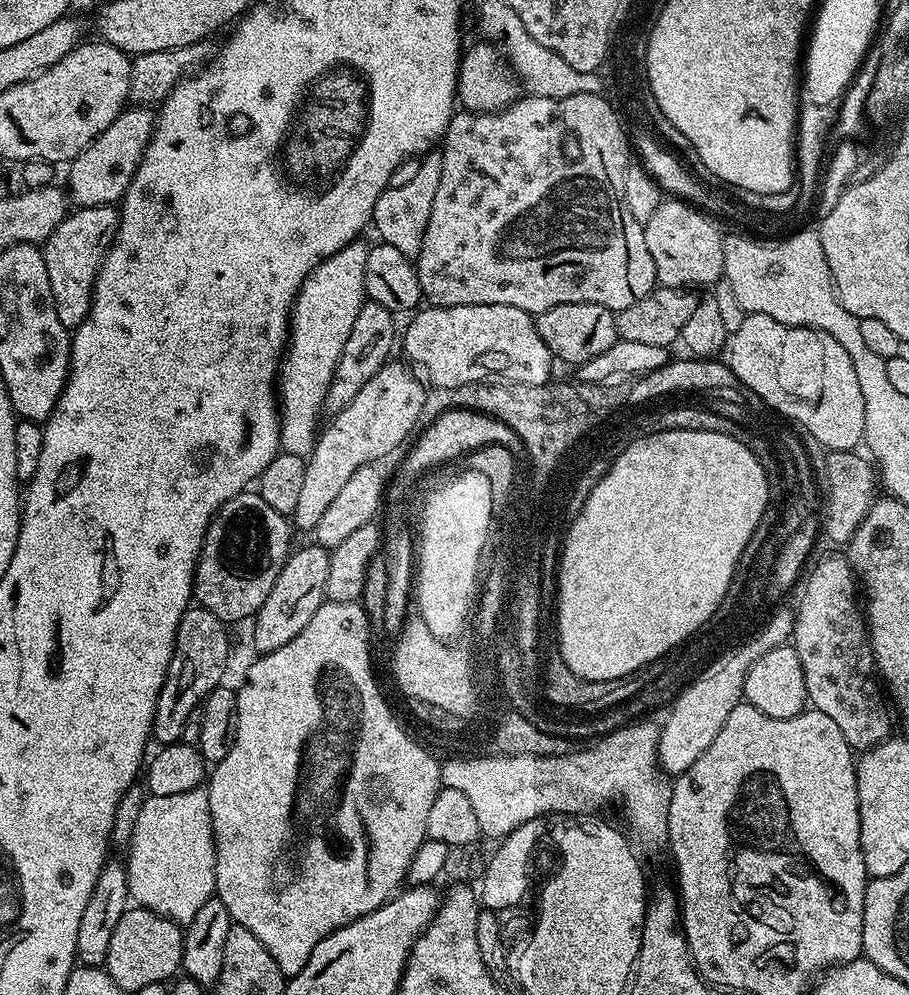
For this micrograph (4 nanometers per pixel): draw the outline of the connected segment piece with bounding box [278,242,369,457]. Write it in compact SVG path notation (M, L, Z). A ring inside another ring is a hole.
M360 243L347 244L322 261L304 279L290 309L290 339L278 373L278 411L281 449L295 456L307 457L316 447L318 425L334 378L334 366L338 366L342 346L346 346L358 310L362 310L366 302L364 287L369 245Z

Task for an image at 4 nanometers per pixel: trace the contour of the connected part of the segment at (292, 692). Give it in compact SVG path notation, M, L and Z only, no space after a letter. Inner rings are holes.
M325 599L314 618L310 618L310 622L306 622L306 626L302 626L302 630L297 636L290 638L286 646L278 646L278 650L257 655L257 660L249 666L248 673L244 676L244 685L236 688L238 722L234 746L230 746L230 754L226 754L226 758L222 758L222 762L218 762L211 769L206 780L212 837L216 847L215 899L220 900L222 906L226 906L233 924L241 924L243 928L250 930L250 934L254 934L254 938L258 938L258 942L262 942L262 946L266 946L270 958L274 958L285 978L298 974L298 970L306 966L310 954L314 954L314 946L318 946L322 938L378 910L392 899L397 889L405 883L416 851L424 844L428 834L426 818L430 815L434 798L438 798L442 787L440 766L410 766L400 762L402 758L398 756L398 726L394 726L394 723L386 726L382 724L382 714L389 701L380 693L376 676L372 673L368 627L370 621L364 613L363 604Z

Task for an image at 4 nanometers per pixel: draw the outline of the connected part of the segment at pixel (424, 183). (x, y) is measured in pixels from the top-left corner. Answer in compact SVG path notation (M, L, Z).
M429 151L419 161L420 165L412 172L409 180L393 183L384 189L372 211L371 223L376 224L376 232L383 243L402 250L410 258L419 256L422 250L422 238L430 222L430 210L434 206L434 194L438 191L438 178L442 178L442 158L440 152Z

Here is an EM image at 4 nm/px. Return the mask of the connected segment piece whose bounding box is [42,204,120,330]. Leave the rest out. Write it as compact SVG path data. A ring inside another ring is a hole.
M106 204L89 208L77 207L69 211L62 222L58 222L54 234L50 234L50 238L44 241L42 251L46 262L46 274L50 274L54 310L58 310L62 326L74 330L88 316L96 275L119 224L120 214L115 207Z

